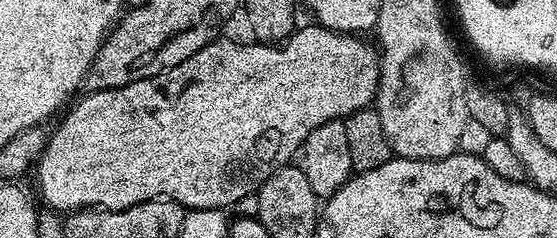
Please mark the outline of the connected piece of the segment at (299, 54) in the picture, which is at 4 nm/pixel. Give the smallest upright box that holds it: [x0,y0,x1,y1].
[36,25,380,213]

